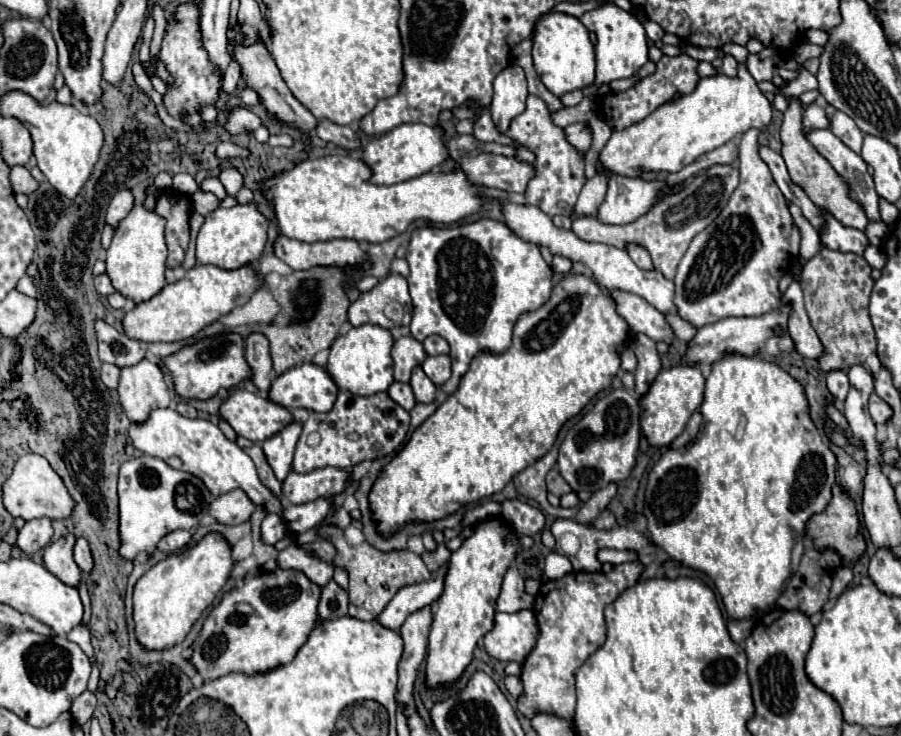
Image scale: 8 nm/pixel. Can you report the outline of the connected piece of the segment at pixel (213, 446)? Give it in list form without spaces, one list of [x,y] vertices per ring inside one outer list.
[[[155,409],[151,411],[151,417],[145,423],[131,425],[129,435],[133,439],[133,445],[143,451],[145,455],[153,455],[163,459],[173,469],[187,471],[195,477],[199,477],[205,487],[211,491],[213,497],[219,497],[227,491],[241,489],[247,493],[251,503],[255,507],[261,507],[265,513],[283,515],[283,503],[279,497],[275,497],[261,481],[255,469],[255,463],[251,457],[235,443],[229,441],[217,425],[213,425],[207,419],[187,419],[181,417],[173,409]]]

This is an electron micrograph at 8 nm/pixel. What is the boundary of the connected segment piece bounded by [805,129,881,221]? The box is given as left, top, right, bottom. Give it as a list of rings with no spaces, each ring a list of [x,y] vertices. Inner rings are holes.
[[[813,129],[805,133],[809,143],[835,167],[837,173],[847,181],[851,189],[851,197],[859,201],[871,221],[879,221],[879,197],[875,191],[873,177],[867,171],[867,163],[851,151],[839,137],[835,137],[829,129]]]

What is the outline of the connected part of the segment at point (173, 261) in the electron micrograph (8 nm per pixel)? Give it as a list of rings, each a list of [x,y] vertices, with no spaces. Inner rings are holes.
[[[171,193],[163,195],[155,211],[167,219],[165,225],[165,237],[167,237],[167,247],[169,247],[169,257],[167,257],[167,267],[175,269],[181,265],[185,257],[185,249],[189,245],[189,213],[191,213],[191,201],[183,193]]]

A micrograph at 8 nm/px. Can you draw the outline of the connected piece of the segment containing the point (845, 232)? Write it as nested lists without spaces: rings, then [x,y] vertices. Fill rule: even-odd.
[[[825,211],[825,219],[827,219],[827,225],[821,231],[821,241],[823,241],[825,247],[837,249],[837,251],[851,251],[851,253],[863,255],[865,247],[869,245],[869,241],[867,241],[867,237],[865,237],[863,231],[851,229],[851,227],[843,227],[827,211]]]

